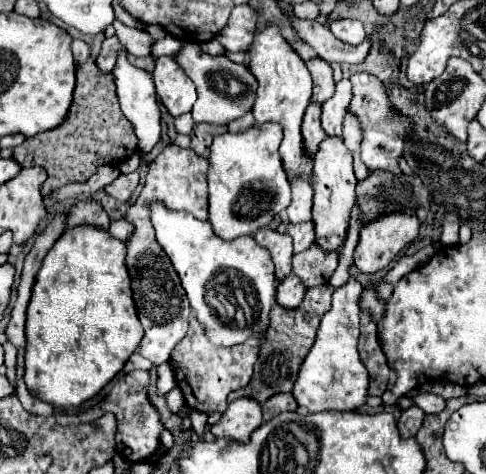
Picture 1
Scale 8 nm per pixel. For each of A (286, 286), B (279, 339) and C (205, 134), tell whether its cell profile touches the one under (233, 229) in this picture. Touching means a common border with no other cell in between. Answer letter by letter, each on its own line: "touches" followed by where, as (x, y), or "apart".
A: apart
B: apart
C: touches (212, 142)

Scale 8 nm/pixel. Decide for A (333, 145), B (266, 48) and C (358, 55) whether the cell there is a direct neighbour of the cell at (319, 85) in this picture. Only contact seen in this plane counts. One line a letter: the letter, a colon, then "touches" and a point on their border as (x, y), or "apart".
A: apart
B: touches (311, 80)
C: touches (323, 59)

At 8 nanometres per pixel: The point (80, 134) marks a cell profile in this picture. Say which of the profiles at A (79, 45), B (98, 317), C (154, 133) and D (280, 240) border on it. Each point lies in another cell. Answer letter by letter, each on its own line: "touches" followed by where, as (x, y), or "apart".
A: touches (83, 63)
B: apart
C: touches (122, 112)
D: apart

